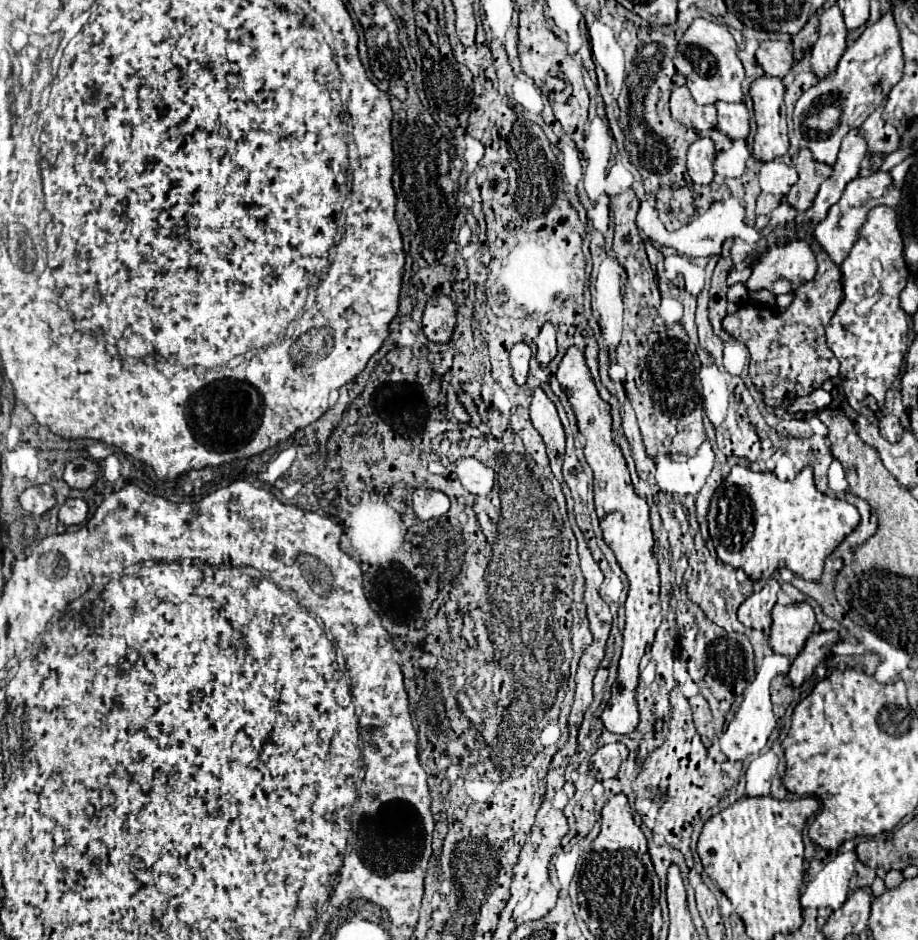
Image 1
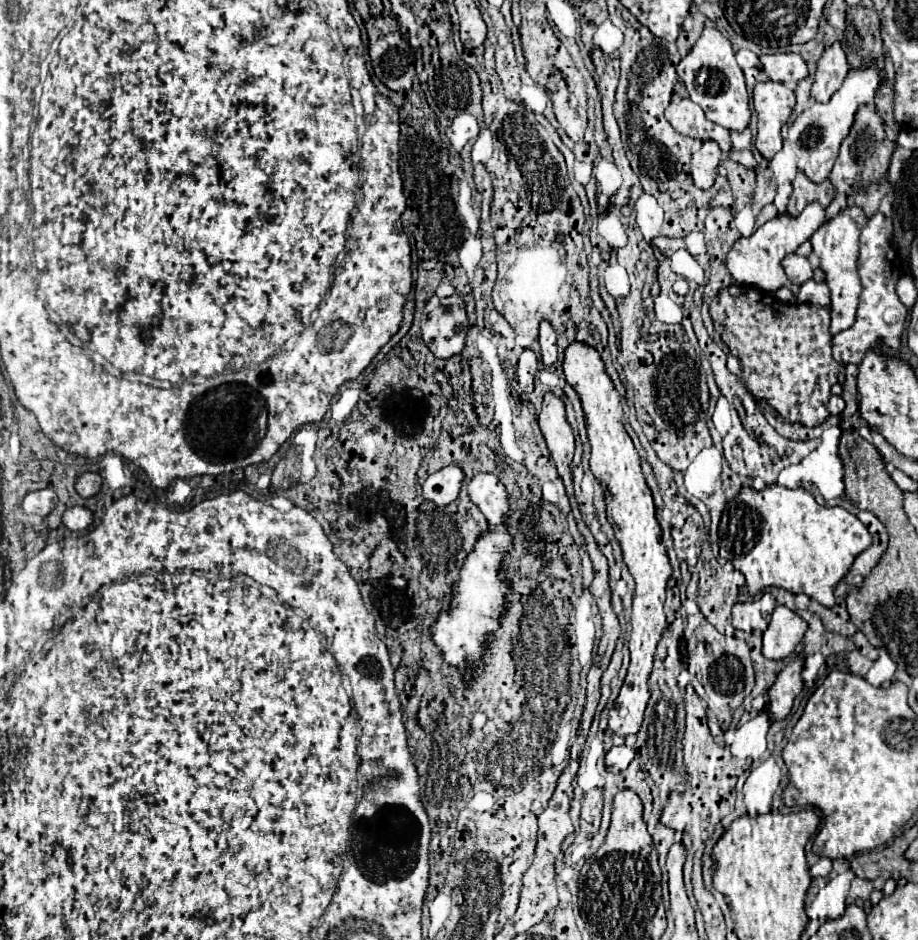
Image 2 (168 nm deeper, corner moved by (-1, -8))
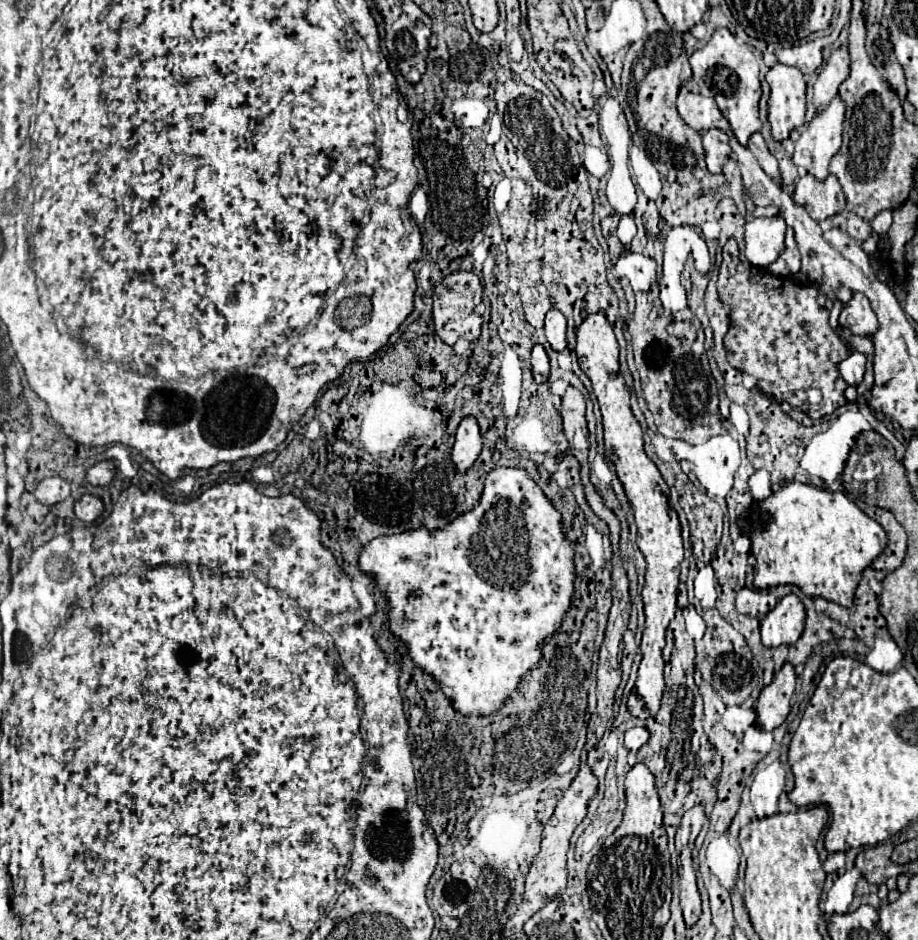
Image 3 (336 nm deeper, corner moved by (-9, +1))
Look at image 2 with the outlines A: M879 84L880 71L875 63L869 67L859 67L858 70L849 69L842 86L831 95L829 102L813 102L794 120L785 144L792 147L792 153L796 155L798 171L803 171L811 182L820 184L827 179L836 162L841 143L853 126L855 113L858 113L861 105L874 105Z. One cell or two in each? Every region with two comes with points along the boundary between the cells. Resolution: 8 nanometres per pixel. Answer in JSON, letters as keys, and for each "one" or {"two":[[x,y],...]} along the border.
{"A":"one"}

